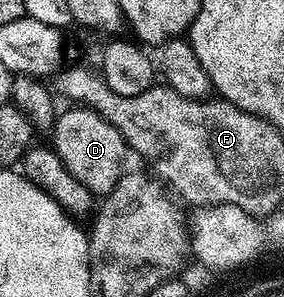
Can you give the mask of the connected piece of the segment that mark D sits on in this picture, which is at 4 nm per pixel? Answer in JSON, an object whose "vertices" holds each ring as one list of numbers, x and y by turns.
{"vertices":[[83,105,69,106,69,111,61,110,56,117,56,124,50,132,50,146,58,153,62,165,90,189,93,197,109,195,119,181,124,167,124,151,126,144,122,133,110,125,98,112]]}

